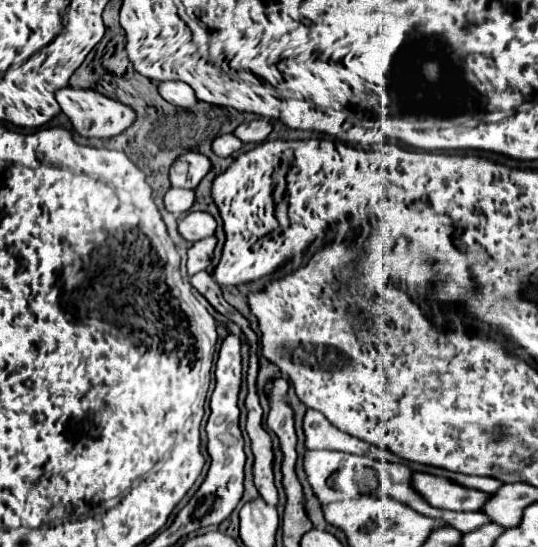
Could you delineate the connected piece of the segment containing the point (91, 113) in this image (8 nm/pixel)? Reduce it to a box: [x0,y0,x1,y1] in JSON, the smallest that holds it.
[57,87,135,137]

